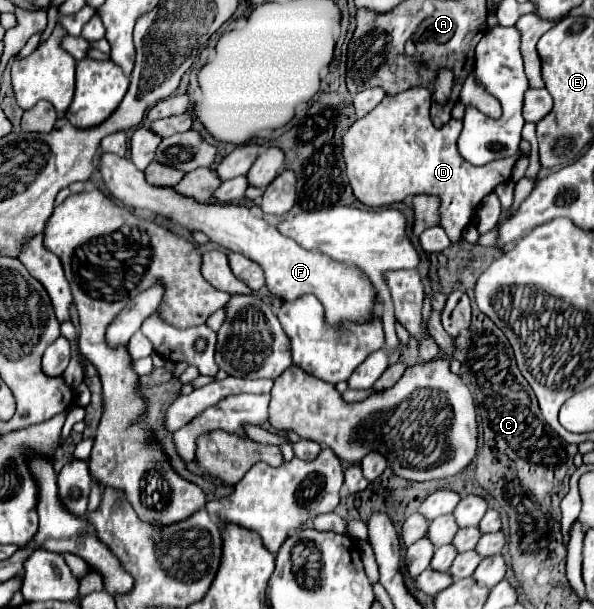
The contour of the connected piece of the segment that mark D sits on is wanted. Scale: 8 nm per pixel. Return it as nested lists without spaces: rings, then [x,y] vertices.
[[[417,86],[409,88],[397,96],[385,96],[383,102],[373,108],[369,114],[359,118],[343,136],[343,160],[347,168],[347,178],[353,188],[355,198],[369,208],[383,208],[395,202],[403,202],[407,196],[415,194],[431,194],[439,198],[439,226],[445,230],[453,244],[459,242],[463,230],[475,218],[483,196],[495,190],[497,184],[507,182],[512,176],[512,169],[519,158],[526,157],[521,150],[511,157],[493,160],[483,166],[473,166],[461,158],[457,152],[457,136],[461,132],[461,120],[449,120],[443,128],[435,128],[429,118],[431,108],[431,92],[429,88]]]

